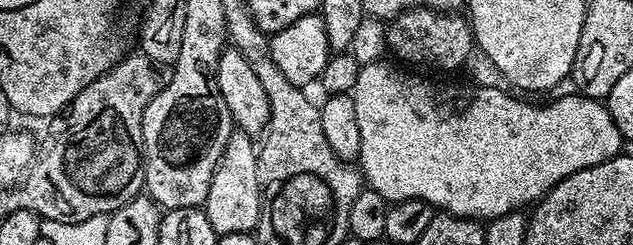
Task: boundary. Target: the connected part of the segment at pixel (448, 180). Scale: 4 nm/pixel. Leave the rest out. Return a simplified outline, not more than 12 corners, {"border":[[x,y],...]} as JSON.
{"border":[[385,61],[351,89],[389,203],[487,221],[614,154],[579,93],[531,107]]}

